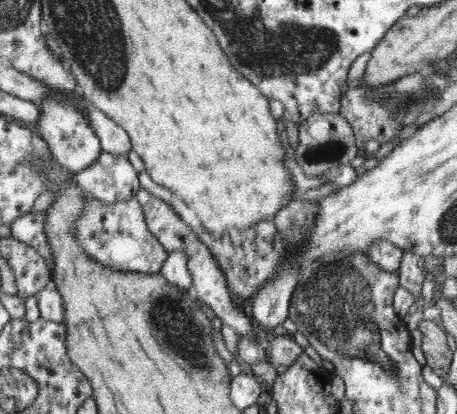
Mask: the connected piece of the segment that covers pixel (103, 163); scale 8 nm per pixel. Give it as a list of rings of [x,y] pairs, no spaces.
[[[102,152],[96,164],[77,172],[69,185],[77,183],[91,198],[113,204],[136,198],[140,190],[137,175],[127,156]]]

